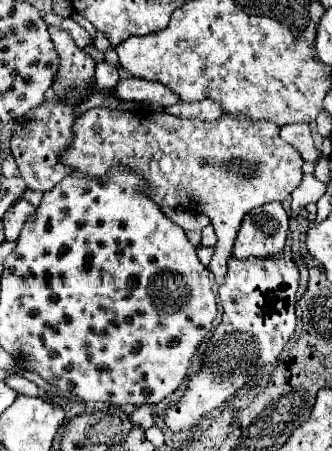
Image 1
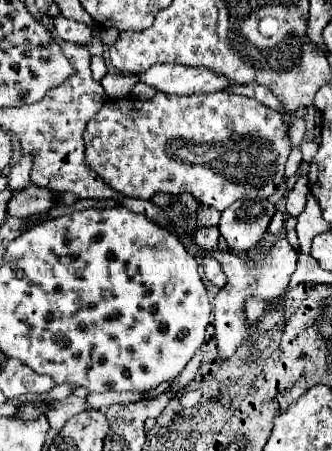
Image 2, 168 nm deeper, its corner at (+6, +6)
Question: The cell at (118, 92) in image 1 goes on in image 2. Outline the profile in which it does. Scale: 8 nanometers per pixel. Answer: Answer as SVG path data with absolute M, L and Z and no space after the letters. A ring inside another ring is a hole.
M154 65L140 75L140 81L168 95L212 93L230 87L230 81L210 73L210 69L194 69L190 65Z

